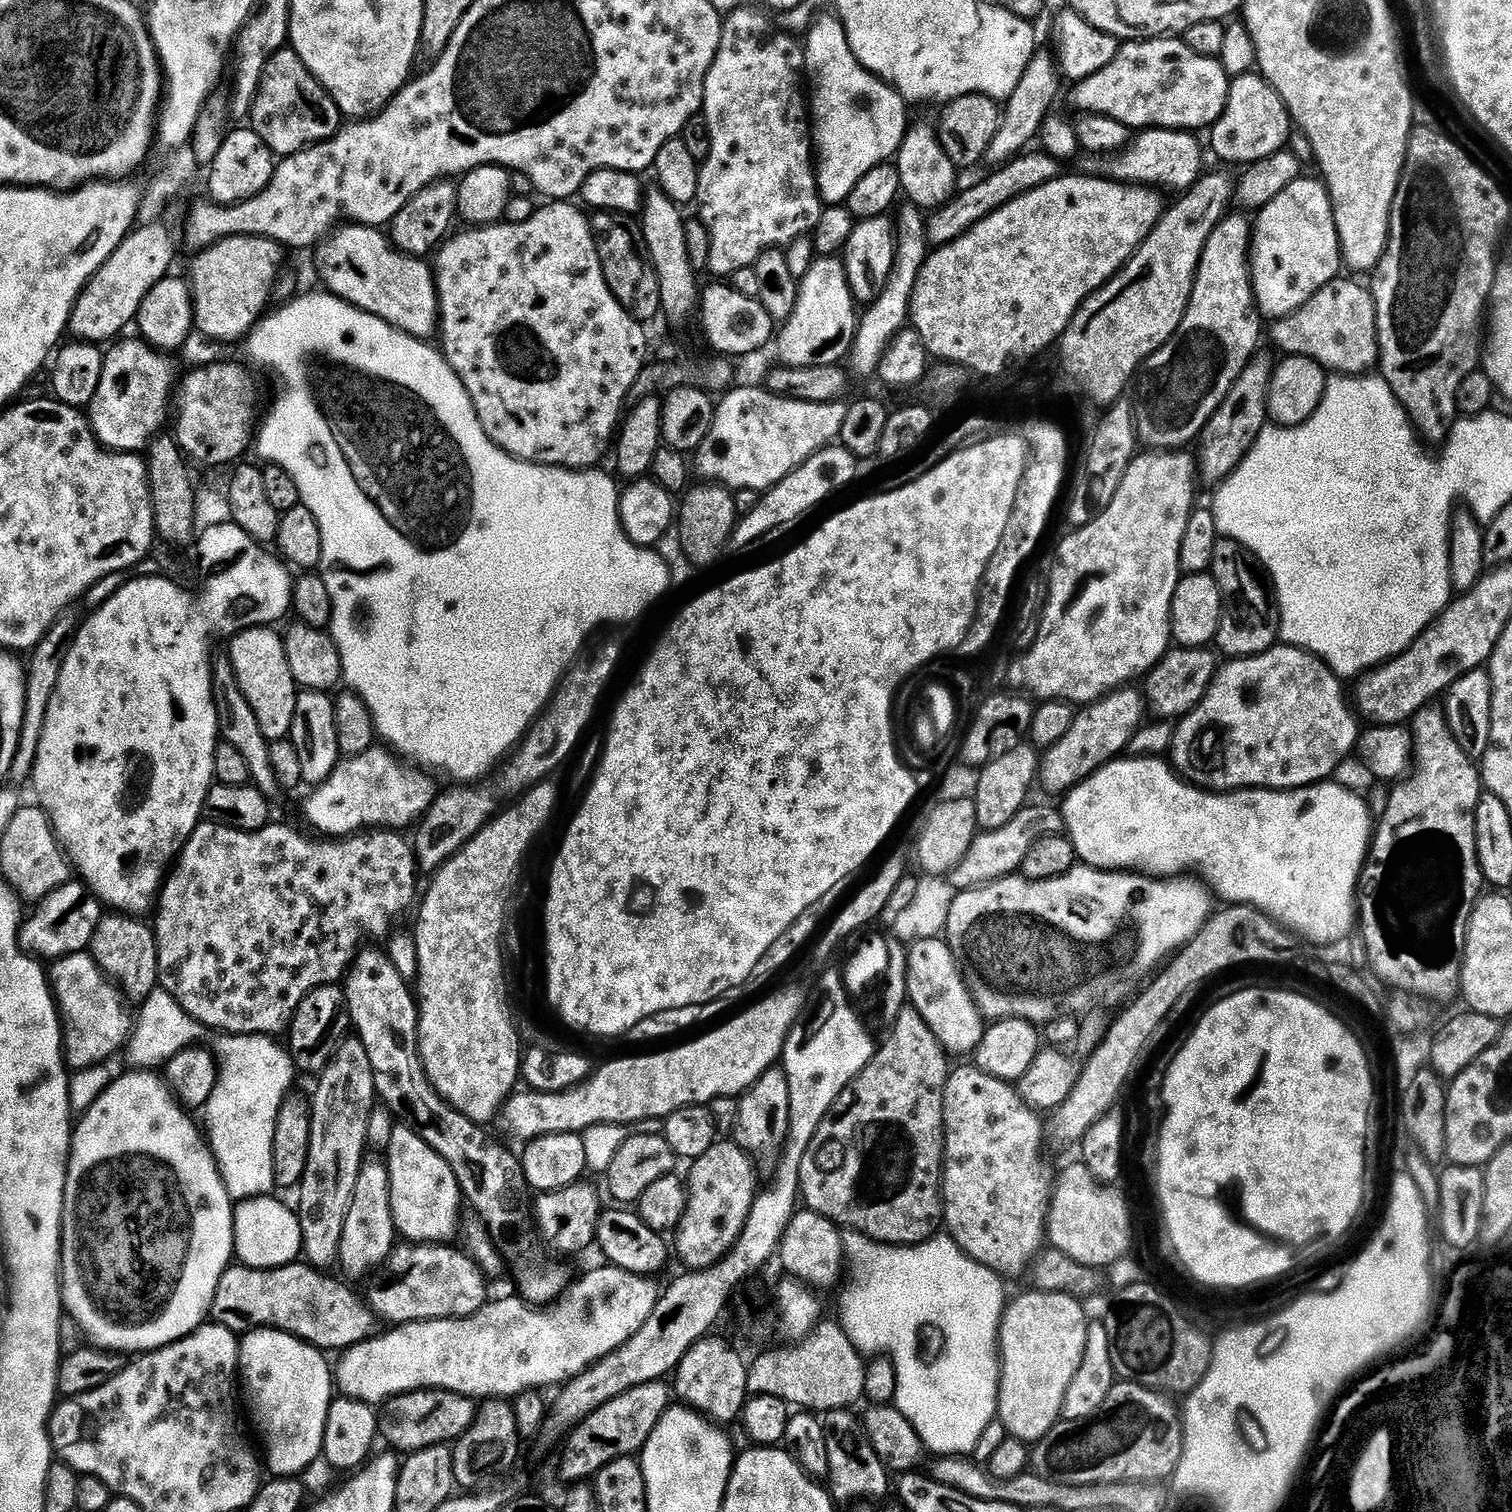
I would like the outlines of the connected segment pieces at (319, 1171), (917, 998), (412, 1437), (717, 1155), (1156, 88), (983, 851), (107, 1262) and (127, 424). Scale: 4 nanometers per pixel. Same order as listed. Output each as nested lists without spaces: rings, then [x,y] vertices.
[[[359,1040],[344,1043],[338,1054],[329,1061],[317,1077],[316,1092],[311,1095],[311,1142],[309,1156],[303,1178],[298,1185],[298,1206],[296,1213],[303,1232],[303,1253],[307,1263],[320,1271],[328,1272],[339,1265],[342,1230],[345,1229],[346,1216],[353,1201],[358,1174],[365,1163],[365,1150],[368,1150],[368,1126],[374,1108],[378,1104],[373,1067],[366,1048]]]
[[[943,939],[918,940],[908,951],[908,997],[911,1006],[920,1012],[930,1030],[949,1053],[975,1053],[982,1042],[986,1020],[980,1017],[980,1008],[972,997],[966,981],[960,977],[960,968]]]
[[[420,1390],[387,1400],[378,1414],[379,1435],[404,1454],[417,1452],[432,1445],[458,1440],[474,1424],[477,1403],[471,1398],[446,1390]]]
[[[731,1139],[723,1140],[693,1159],[690,1164],[692,1173],[686,1176],[688,1208],[674,1232],[674,1252],[680,1255],[688,1270],[713,1267],[731,1251],[743,1233],[744,1223],[758,1195],[753,1157]]]
[[[1153,38],[1128,42],[1117,52],[1110,66],[1102,66],[1098,74],[1075,81],[1072,96],[1076,99],[1076,112],[1109,116],[1131,130],[1175,128],[1177,130],[1207,129],[1223,114],[1228,100],[1230,77],[1219,59],[1203,56],[1180,38]]]
[[[1021,807],[1020,813],[1010,822],[1006,822],[1002,827],[995,830],[984,830],[973,840],[970,850],[966,850],[964,861],[950,873],[950,881],[956,890],[967,890],[970,888],[981,888],[983,884],[992,884],[995,880],[1000,880],[1004,876],[1019,873],[1024,866],[1026,854],[1037,842],[1045,838],[1059,837],[1065,831],[1064,813],[1059,807],[1056,808],[1028,808]]]
[[[128,1070],[125,1073],[125,1076],[117,1075],[113,1079],[112,1085],[106,1090],[106,1094],[102,1094],[102,1098],[98,1098],[98,1102],[94,1102],[94,1106],[90,1106],[90,1110],[79,1117],[80,1125],[78,1120],[74,1128],[72,1151],[68,1153],[68,1181],[64,1187],[64,1202],[68,1221],[65,1223],[64,1235],[62,1237],[62,1295],[67,1315],[69,1317],[72,1315],[73,1322],[88,1335],[87,1343],[92,1348],[103,1349],[105,1352],[110,1353],[129,1354],[128,1352],[132,1352],[131,1354],[143,1354],[145,1352],[157,1352],[160,1348],[165,1348],[167,1344],[173,1344],[182,1338],[186,1338],[192,1331],[209,1319],[212,1303],[214,1302],[214,1294],[218,1290],[218,1282],[222,1278],[224,1271],[230,1267],[234,1260],[236,1250],[236,1213],[234,1211],[234,1201],[228,1192],[227,1186],[224,1185],[223,1177],[220,1176],[220,1167],[216,1164],[216,1158],[212,1155],[212,1149],[205,1133],[202,1131],[201,1125],[199,1123],[196,1125],[187,1116],[189,1113],[186,1111],[184,1104],[177,1099],[176,1093],[173,1092],[173,1088],[165,1077],[152,1070]]]
[[[143,338],[124,339],[117,339],[111,345],[113,348],[104,352],[102,382],[98,382],[98,390],[90,405],[90,423],[97,440],[105,448],[129,454],[140,454],[149,447],[150,441],[163,429],[160,427],[168,420],[168,403],[170,405],[173,403],[178,375],[176,376],[176,368],[172,365],[171,355],[157,351]]]

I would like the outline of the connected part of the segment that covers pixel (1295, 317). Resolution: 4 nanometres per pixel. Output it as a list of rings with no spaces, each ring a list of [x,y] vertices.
[[[1344,279],[1330,281],[1296,312],[1279,317],[1273,323],[1272,340],[1288,356],[1305,356],[1336,374],[1362,376],[1371,373],[1380,358],[1376,303],[1365,285]]]

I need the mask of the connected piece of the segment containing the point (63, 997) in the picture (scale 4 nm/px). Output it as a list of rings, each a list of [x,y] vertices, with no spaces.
[[[87,951],[75,952],[55,961],[50,968],[50,983],[64,1026],[67,1063],[79,1070],[111,1061],[111,1056],[127,1045],[134,1027],[134,1016],[124,1005],[126,1000],[121,989]]]

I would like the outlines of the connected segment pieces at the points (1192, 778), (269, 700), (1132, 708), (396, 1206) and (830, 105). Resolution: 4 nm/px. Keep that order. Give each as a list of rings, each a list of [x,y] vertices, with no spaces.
[[[1274,646],[1257,656],[1241,656],[1224,663],[1219,665],[1202,702],[1175,725],[1170,763],[1188,783],[1217,794],[1257,788],[1306,788],[1327,781],[1351,752],[1353,755],[1361,721],[1349,697],[1344,697],[1341,677],[1317,656],[1302,648]]]
[[[268,626],[237,631],[237,636],[232,640],[230,655],[234,672],[238,674],[238,686],[242,686],[242,694],[246,694],[250,702],[250,710],[254,710],[254,718],[258,718],[258,726],[262,726],[262,734],[270,742],[276,742],[291,728],[293,731],[297,723],[298,685],[294,674],[290,674],[288,651],[284,649],[281,633],[272,631],[276,630]]]
[[[1135,687],[1109,692],[1094,704],[1081,707],[1075,713],[1068,733],[1059,737],[1057,744],[1043,753],[1038,773],[1039,783],[1048,792],[1067,792],[1094,775],[1109,760],[1117,759],[1127,749],[1128,743],[1145,723],[1146,700]]]
[[[396,1126],[386,1145],[392,1213],[397,1233],[414,1244],[452,1242],[460,1228],[460,1183],[454,1170],[414,1129]]]
[[[817,15],[803,45],[804,70],[810,85],[810,127],[815,145],[816,184],[825,205],[839,205],[847,201],[866,174],[880,164],[889,163],[899,152],[910,127],[910,108],[891,84],[884,83],[858,62],[854,50],[850,50],[839,16]]]

